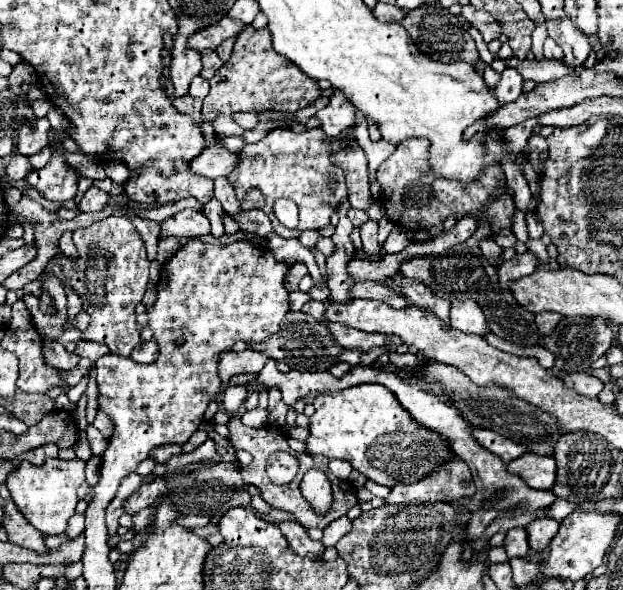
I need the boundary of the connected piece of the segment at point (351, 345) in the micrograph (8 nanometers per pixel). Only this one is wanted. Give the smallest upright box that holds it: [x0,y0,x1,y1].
[321,321,403,349]

